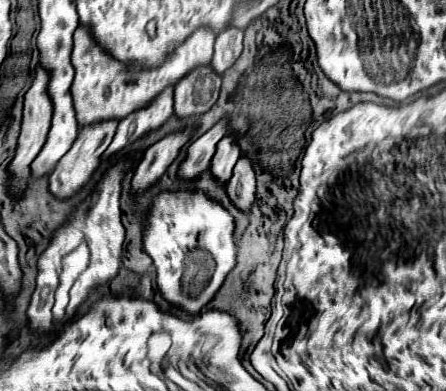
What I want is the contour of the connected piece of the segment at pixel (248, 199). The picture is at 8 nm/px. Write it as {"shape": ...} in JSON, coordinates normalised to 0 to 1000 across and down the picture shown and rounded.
{"shape":[[[545,396],[522,432],[522,453],[509,473],[513,504],[540,529],[558,535],[572,514],[572,432],[567,432],[567,396]]]}

